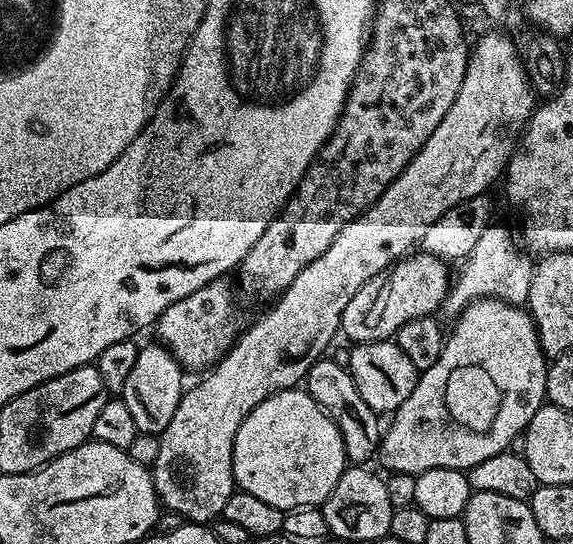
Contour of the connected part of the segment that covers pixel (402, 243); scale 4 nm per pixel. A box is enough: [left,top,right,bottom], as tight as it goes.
[153,32,537,524]

